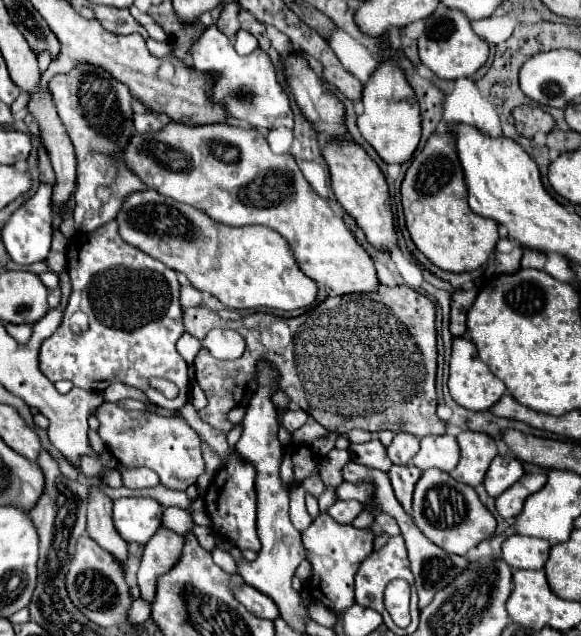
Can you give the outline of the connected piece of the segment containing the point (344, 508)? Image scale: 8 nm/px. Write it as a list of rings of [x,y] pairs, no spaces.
[[[335,501],[335,505],[327,509],[327,513],[337,523],[351,523],[361,511],[363,511],[363,505],[359,505],[359,501]]]

